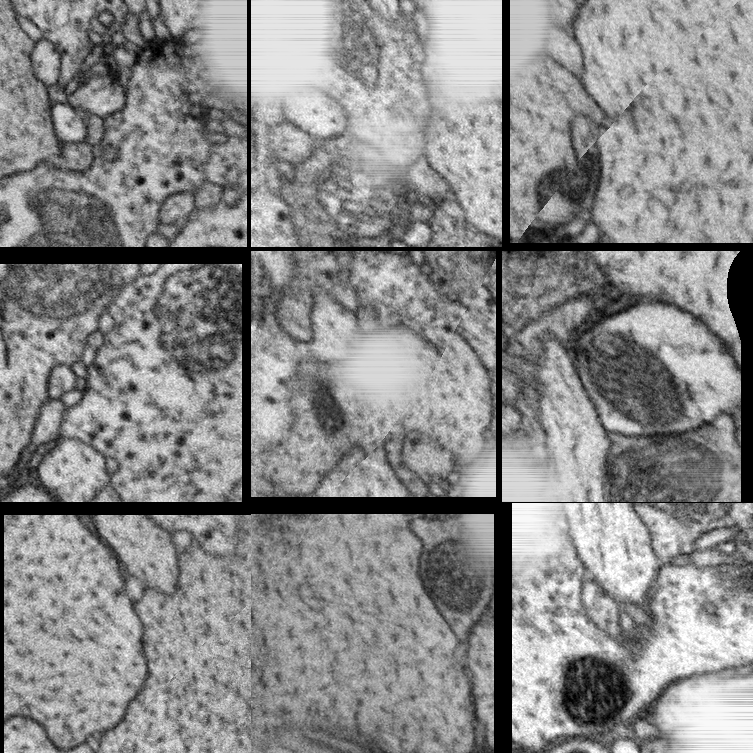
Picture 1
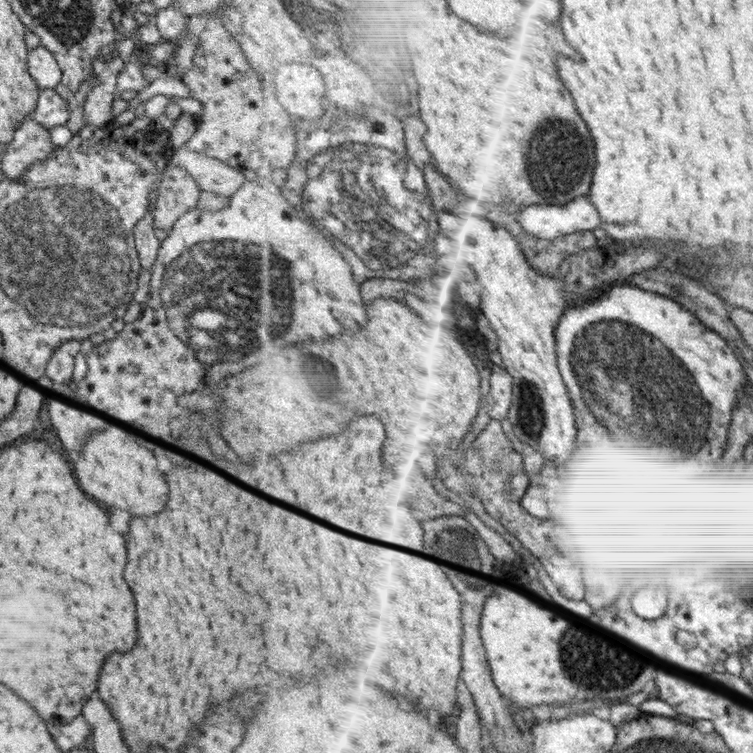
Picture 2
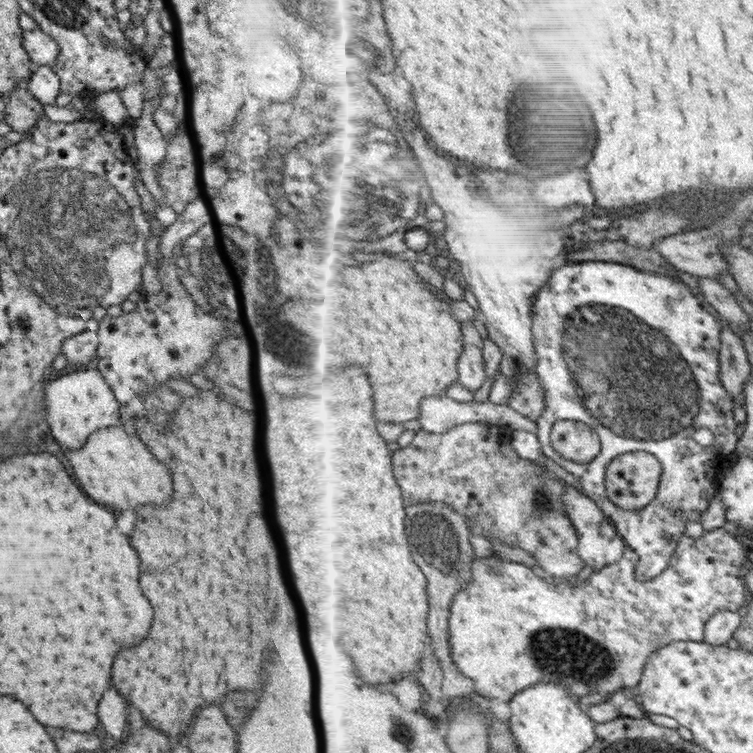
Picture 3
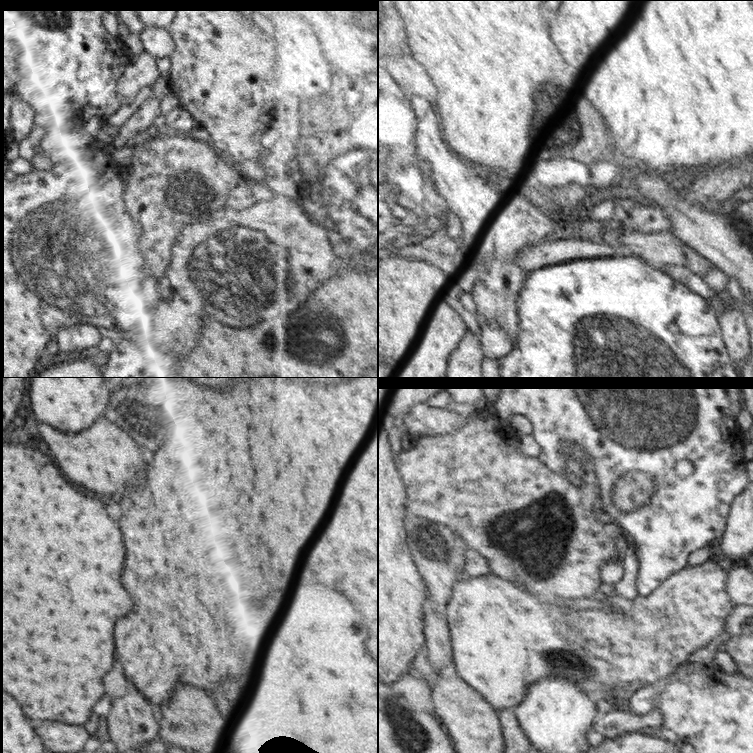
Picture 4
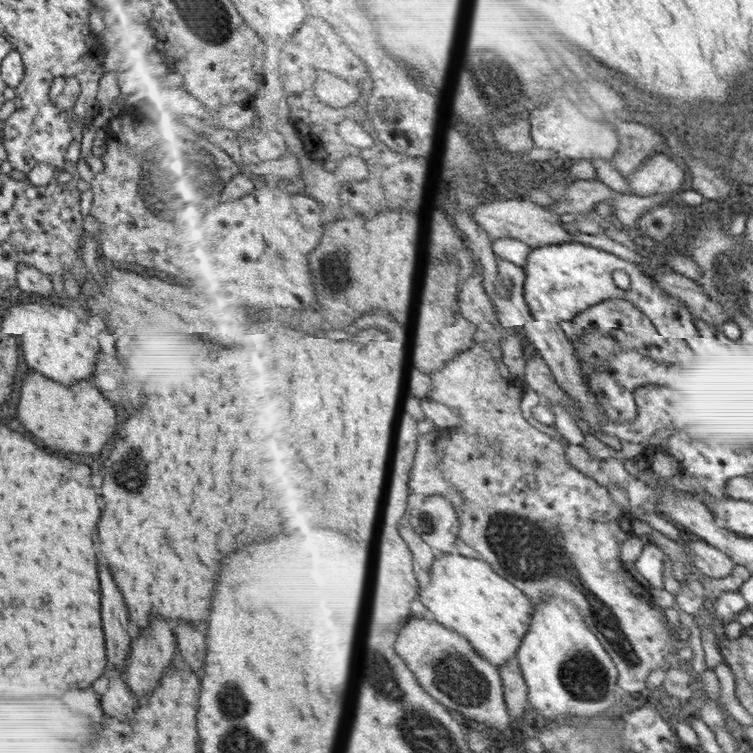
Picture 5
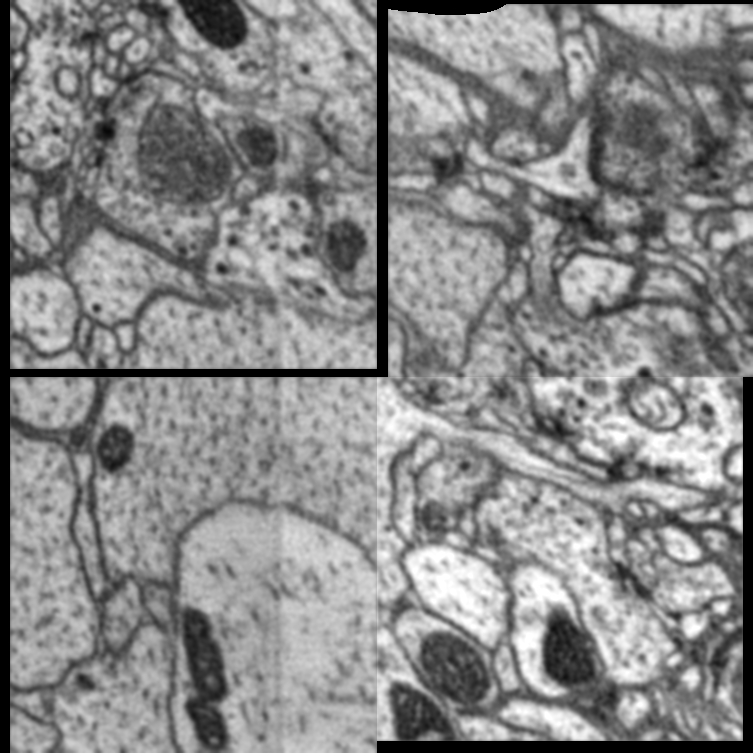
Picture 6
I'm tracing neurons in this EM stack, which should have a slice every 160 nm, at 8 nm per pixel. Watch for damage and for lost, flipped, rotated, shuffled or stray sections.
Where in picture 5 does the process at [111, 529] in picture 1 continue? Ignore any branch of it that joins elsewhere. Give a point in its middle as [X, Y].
[75, 419]

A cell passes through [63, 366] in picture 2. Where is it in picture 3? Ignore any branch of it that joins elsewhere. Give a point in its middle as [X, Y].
[80, 348]

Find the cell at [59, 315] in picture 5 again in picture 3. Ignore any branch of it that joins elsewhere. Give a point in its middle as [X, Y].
[78, 403]

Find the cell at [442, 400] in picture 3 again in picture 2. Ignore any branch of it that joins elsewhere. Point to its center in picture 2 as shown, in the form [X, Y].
[552, 497]

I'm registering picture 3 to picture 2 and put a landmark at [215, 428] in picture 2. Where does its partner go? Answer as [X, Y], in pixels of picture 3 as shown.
[234, 405]

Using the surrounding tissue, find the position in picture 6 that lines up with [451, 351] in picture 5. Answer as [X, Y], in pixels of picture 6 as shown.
[471, 366]

